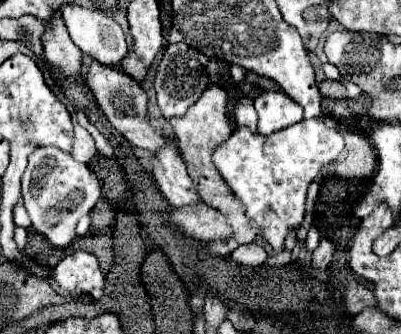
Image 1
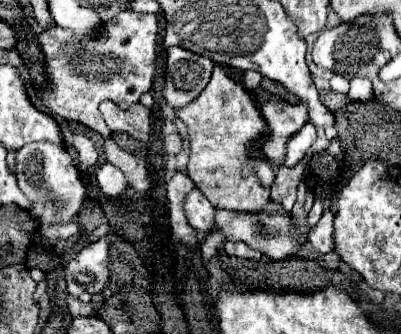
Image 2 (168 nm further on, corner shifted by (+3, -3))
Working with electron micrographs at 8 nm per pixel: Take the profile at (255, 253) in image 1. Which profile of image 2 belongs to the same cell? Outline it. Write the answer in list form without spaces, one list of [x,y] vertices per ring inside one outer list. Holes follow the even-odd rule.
[[[226,242],[224,250],[228,256],[236,256],[236,258],[246,258],[246,260],[260,260],[262,254],[254,248],[250,248],[244,242]]]

